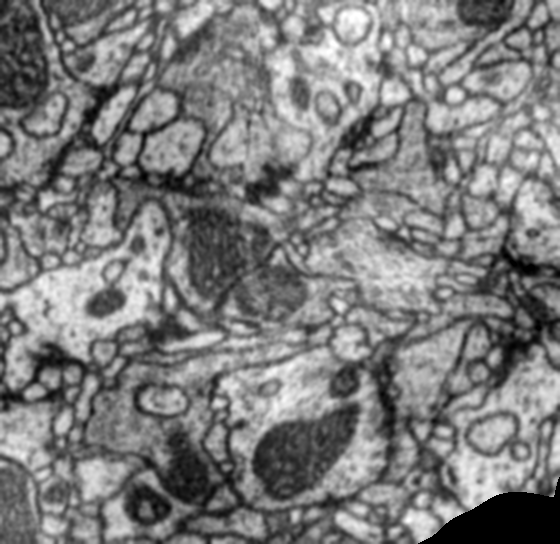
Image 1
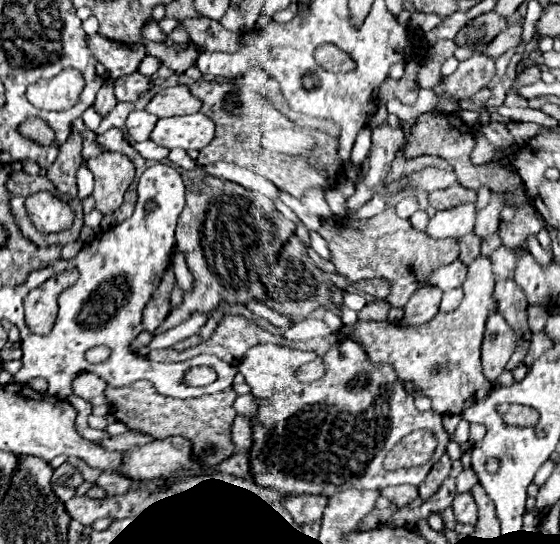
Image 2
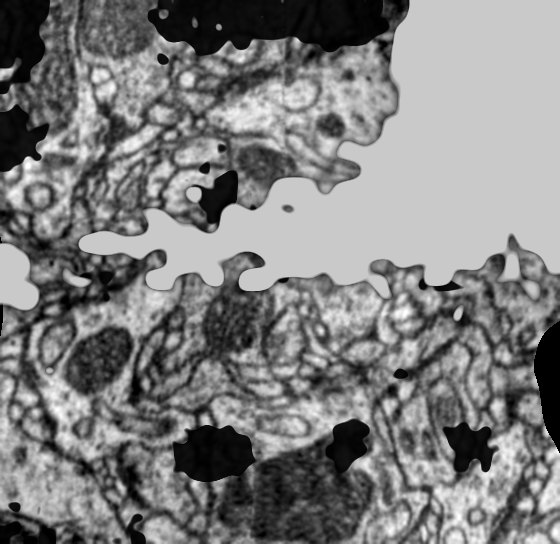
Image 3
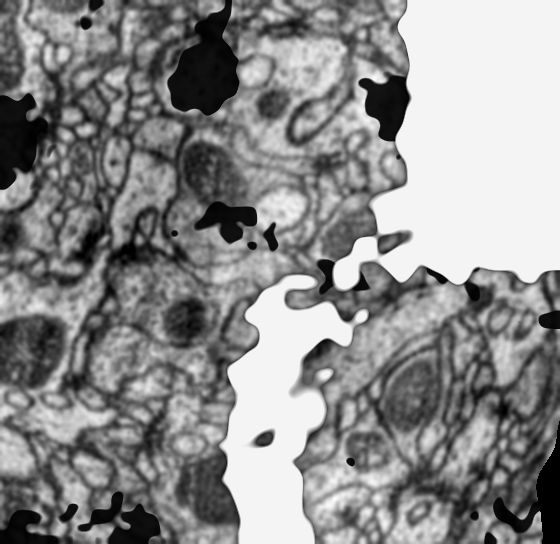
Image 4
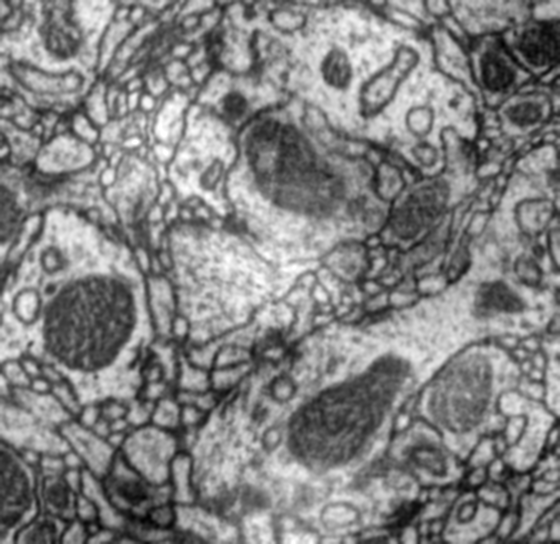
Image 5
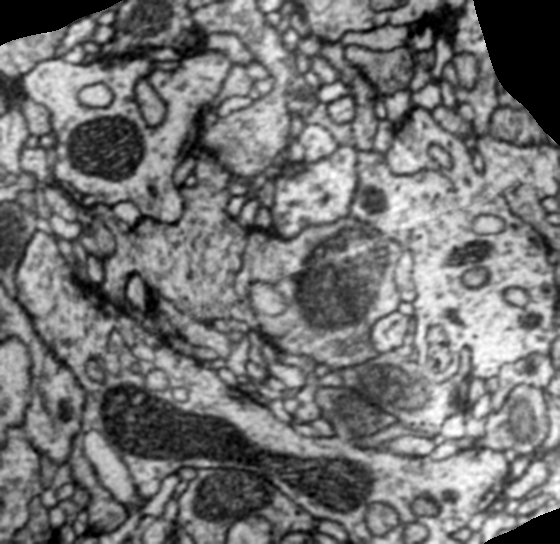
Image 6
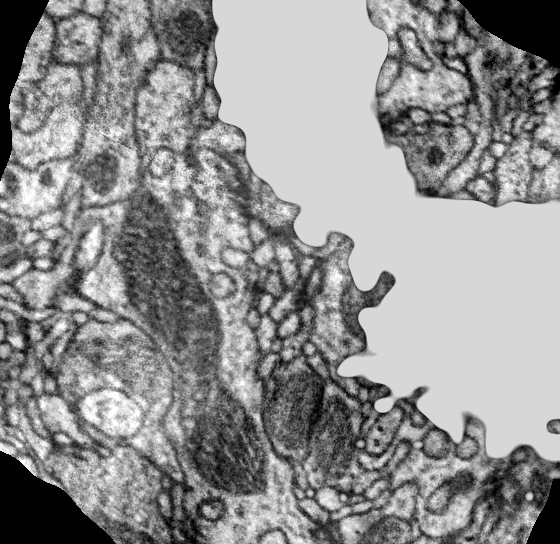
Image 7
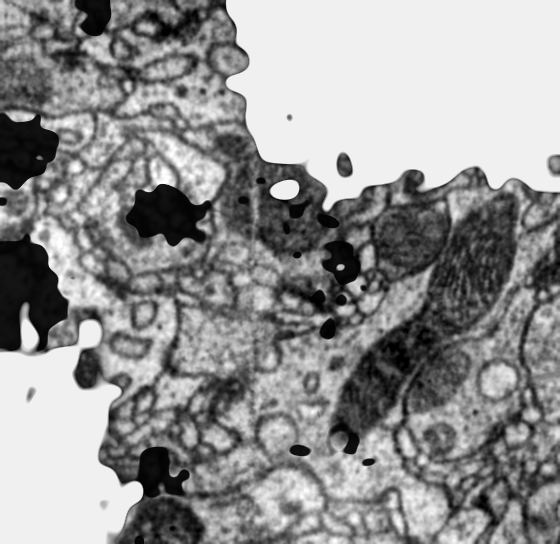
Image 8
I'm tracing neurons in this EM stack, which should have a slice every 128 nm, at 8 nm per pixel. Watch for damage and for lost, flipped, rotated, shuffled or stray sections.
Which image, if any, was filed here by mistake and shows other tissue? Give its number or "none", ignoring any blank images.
none

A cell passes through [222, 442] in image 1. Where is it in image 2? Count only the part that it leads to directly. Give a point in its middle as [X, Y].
[245, 404]

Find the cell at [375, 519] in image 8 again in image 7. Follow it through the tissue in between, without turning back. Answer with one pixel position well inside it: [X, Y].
[42, 248]

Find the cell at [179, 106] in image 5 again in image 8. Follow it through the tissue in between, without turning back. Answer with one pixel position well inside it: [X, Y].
[160, 175]

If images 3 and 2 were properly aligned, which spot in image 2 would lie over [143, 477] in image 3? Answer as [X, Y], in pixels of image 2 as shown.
[164, 416]

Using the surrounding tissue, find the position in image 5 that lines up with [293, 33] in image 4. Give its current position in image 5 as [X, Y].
[346, 11]

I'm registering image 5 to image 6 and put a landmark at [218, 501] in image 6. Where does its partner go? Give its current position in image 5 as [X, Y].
[457, 411]

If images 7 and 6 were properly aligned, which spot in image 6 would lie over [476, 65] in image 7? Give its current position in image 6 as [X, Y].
[219, 38]

